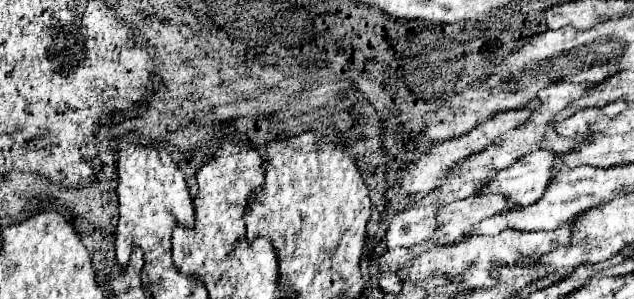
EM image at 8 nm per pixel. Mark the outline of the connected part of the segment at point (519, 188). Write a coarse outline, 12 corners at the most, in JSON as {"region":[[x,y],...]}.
{"region":[[543,149],[497,171],[475,195],[501,195],[527,207],[555,175]]}

